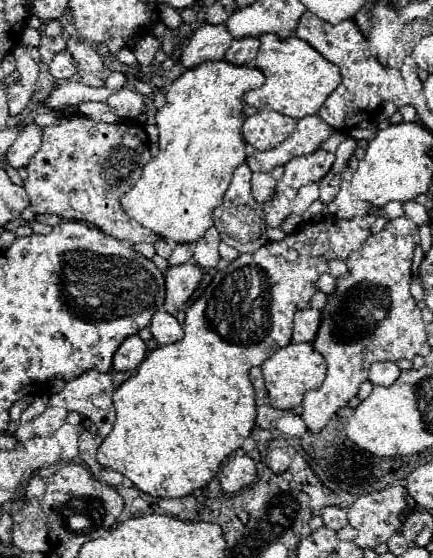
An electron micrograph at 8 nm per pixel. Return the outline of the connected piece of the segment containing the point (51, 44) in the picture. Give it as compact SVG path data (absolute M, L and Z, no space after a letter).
M42 36L42 42L40 42L38 48L40 48L40 58L42 58L42 62L48 64L54 54L66 50L66 38L64 38L64 36L56 36L56 38Z

